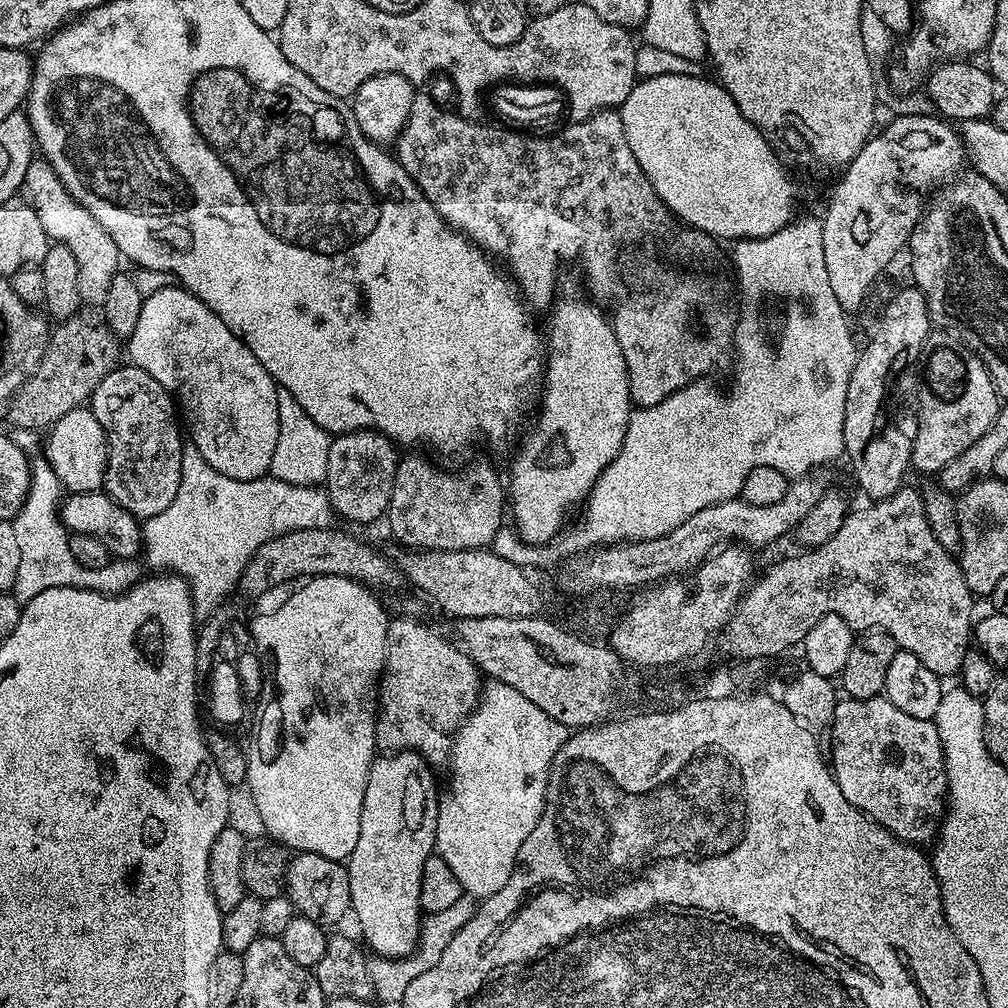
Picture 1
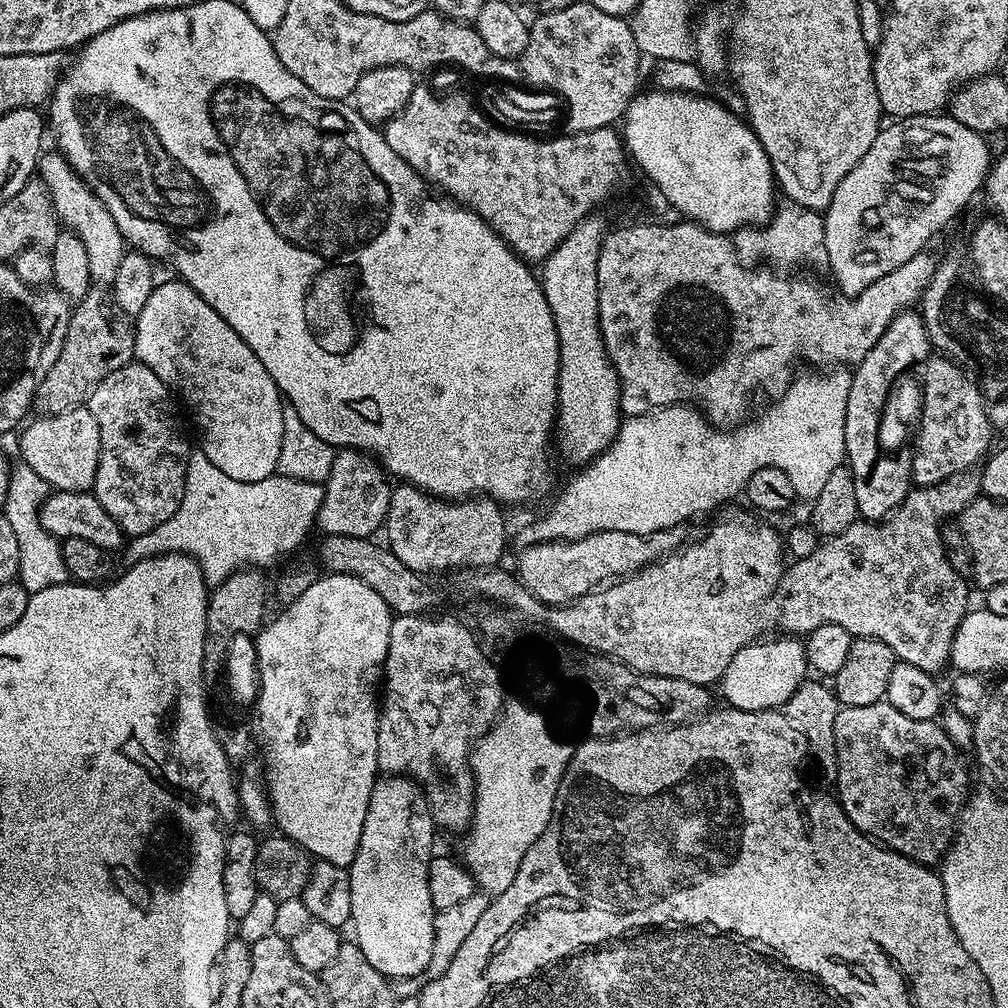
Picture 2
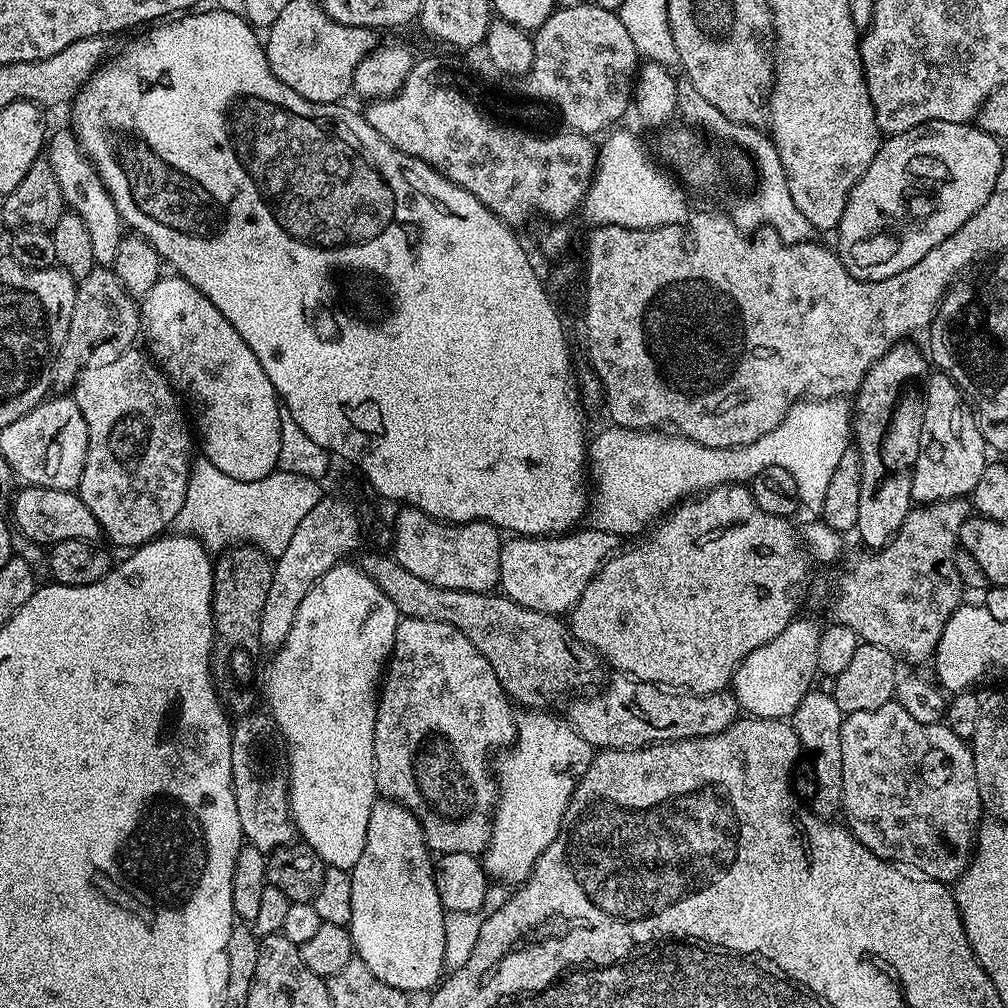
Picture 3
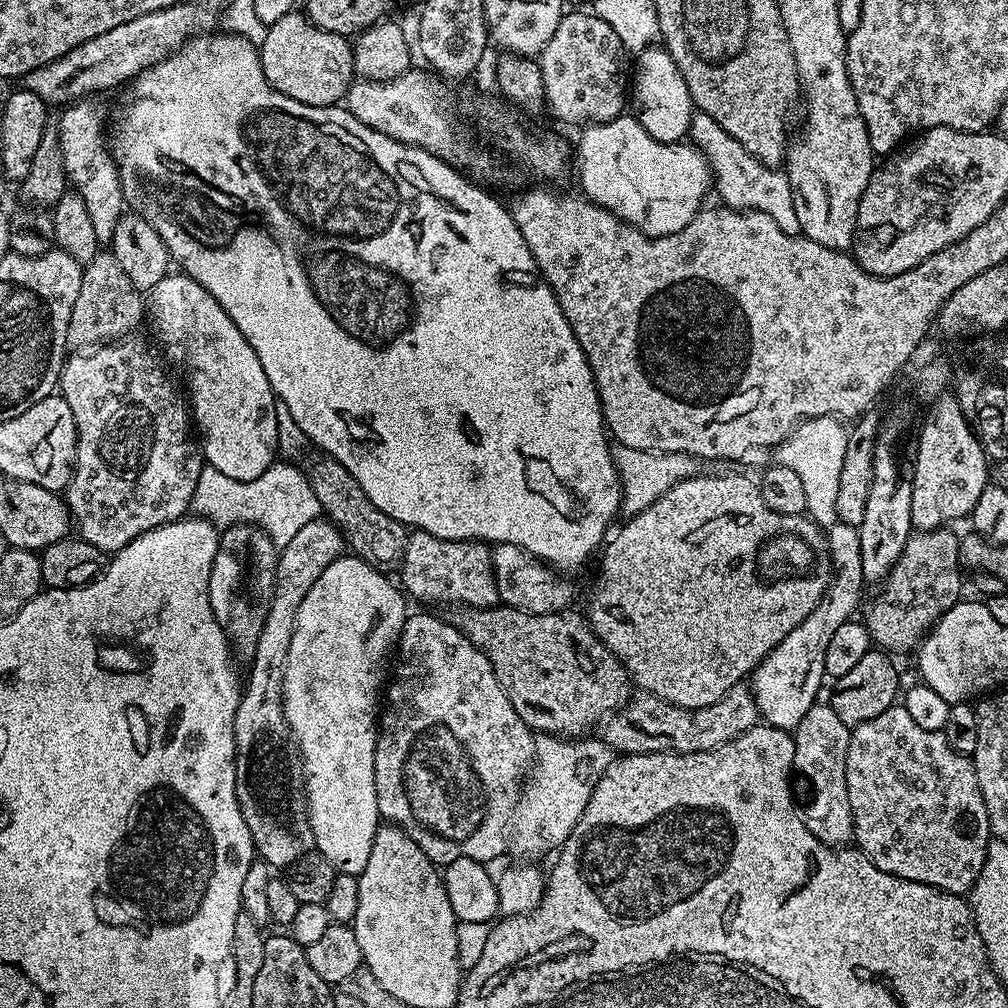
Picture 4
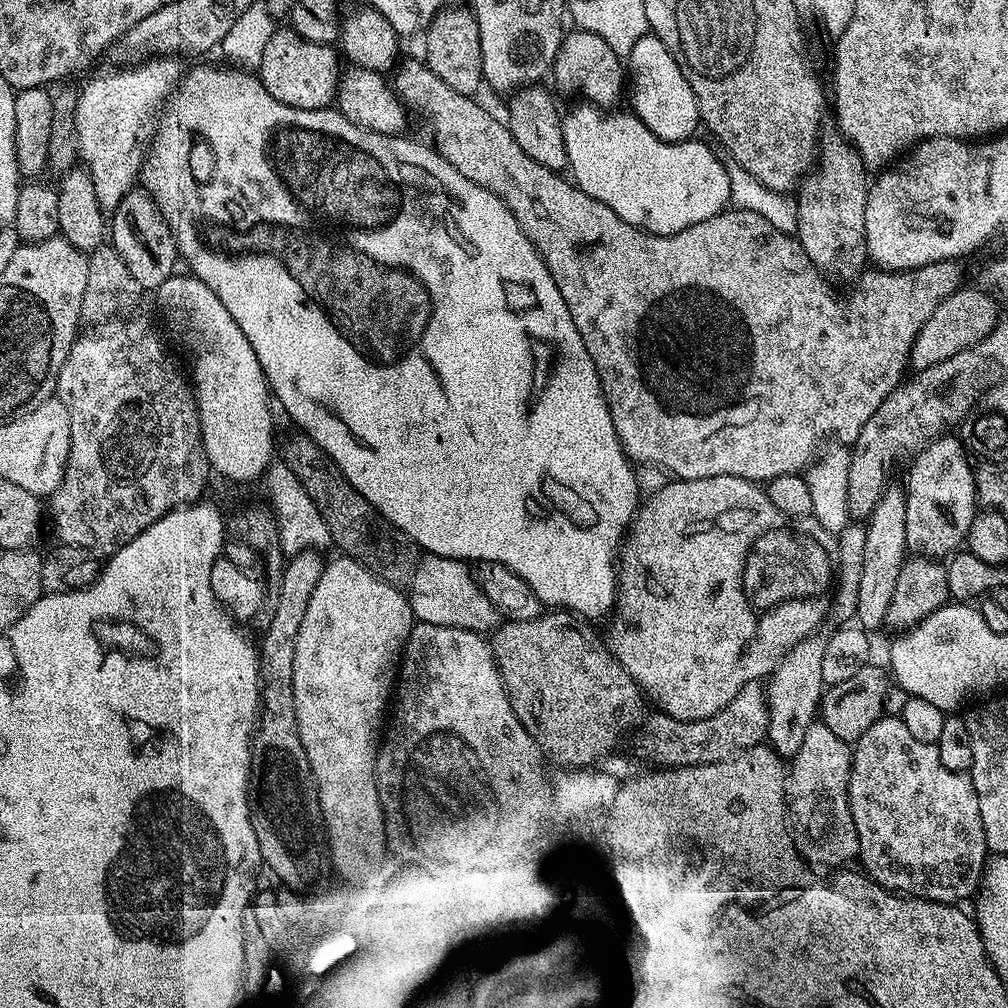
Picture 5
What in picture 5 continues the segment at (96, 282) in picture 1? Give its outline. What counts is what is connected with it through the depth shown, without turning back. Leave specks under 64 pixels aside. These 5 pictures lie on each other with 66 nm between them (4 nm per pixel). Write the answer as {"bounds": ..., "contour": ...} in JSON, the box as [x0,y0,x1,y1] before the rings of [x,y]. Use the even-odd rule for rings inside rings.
{"bounds":[74,56,182,208],"contour":[[[176,56],[144,58],[131,66],[117,67],[117,72],[104,72],[79,89],[78,110],[74,114],[76,150],[79,163],[94,182],[101,208],[116,208],[137,183],[146,145],[156,135],[158,117],[182,79],[178,61]]]}

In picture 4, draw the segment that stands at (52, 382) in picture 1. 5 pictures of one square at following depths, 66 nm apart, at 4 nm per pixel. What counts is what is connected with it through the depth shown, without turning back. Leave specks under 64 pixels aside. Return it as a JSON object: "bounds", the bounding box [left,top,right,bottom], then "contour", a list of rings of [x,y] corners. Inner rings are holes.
{"bounds":[67,250,146,350],"contour":[[[101,250],[83,267],[81,289],[78,290],[77,301],[74,302],[67,327],[67,344],[69,349],[84,350],[99,342],[110,342],[112,338],[130,333],[146,314],[146,306],[141,291],[134,287],[122,266],[118,265],[111,251]]]}

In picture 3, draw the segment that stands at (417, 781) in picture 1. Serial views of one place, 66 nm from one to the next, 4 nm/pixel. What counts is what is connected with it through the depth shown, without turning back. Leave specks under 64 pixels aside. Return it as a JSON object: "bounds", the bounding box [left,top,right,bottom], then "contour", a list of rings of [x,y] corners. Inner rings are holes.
{"bounds":[350,799,446,994],"contour":[[[377,799],[370,810],[370,826],[366,826],[366,846],[362,858],[350,870],[350,910],[352,947],[355,955],[382,982],[409,994],[435,989],[445,975],[446,915],[436,889],[434,856],[424,840],[424,831],[407,808],[390,800]]]}

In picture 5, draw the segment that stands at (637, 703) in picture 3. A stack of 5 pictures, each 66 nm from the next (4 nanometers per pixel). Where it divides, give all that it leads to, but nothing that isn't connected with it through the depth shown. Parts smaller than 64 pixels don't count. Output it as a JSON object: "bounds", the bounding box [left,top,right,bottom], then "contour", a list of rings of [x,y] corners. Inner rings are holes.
{"bounds":[644,680,770,768],"contour":[[[755,680],[734,697],[734,702],[718,714],[701,720],[675,720],[667,714],[659,714],[652,720],[652,736],[644,740],[644,748],[664,766],[685,768],[695,764],[717,764],[720,760],[731,760],[733,756],[765,743],[770,722],[770,708],[765,685]]]}

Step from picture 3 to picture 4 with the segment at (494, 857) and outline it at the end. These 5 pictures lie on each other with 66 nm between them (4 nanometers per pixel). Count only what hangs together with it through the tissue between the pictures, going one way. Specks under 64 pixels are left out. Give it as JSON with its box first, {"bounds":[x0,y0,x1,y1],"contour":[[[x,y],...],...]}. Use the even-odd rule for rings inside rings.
{"bounds":[510,734,613,862],"contour":[[[551,734],[535,737],[534,767],[522,788],[510,825],[510,852],[520,862],[536,862],[543,852],[555,853],[574,830],[582,810],[605,770],[612,765],[613,749],[603,739],[561,738]]]}

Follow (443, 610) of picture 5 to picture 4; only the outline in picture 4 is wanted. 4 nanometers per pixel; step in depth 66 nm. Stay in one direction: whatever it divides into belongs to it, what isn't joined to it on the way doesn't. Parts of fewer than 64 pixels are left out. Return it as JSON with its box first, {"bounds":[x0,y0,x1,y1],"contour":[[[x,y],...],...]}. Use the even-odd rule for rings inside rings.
{"bounds":[399,531,500,608],"contour":[[[413,531],[404,547],[399,572],[399,583],[411,599],[413,596],[428,604],[466,608],[494,608],[500,604],[492,569],[492,548],[478,540],[443,540],[425,532]]]}

